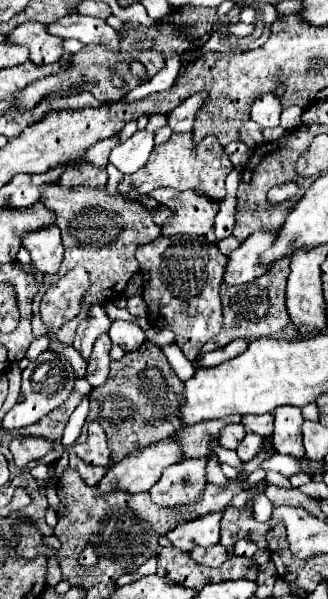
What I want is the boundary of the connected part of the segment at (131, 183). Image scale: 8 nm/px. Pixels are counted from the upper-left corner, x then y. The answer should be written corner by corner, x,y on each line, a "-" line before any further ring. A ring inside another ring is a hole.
178,133
172,135
166,143
152,149
146,165
138,169
138,175
124,175
124,181
118,185
120,193
126,193
128,189
136,189
142,195
148,195
150,191
158,187
172,187
176,191
198,191
200,195
220,203
226,197
226,175
232,171
232,161
228,159
224,147
218,143
214,135
202,139
200,143
194,143
192,133

